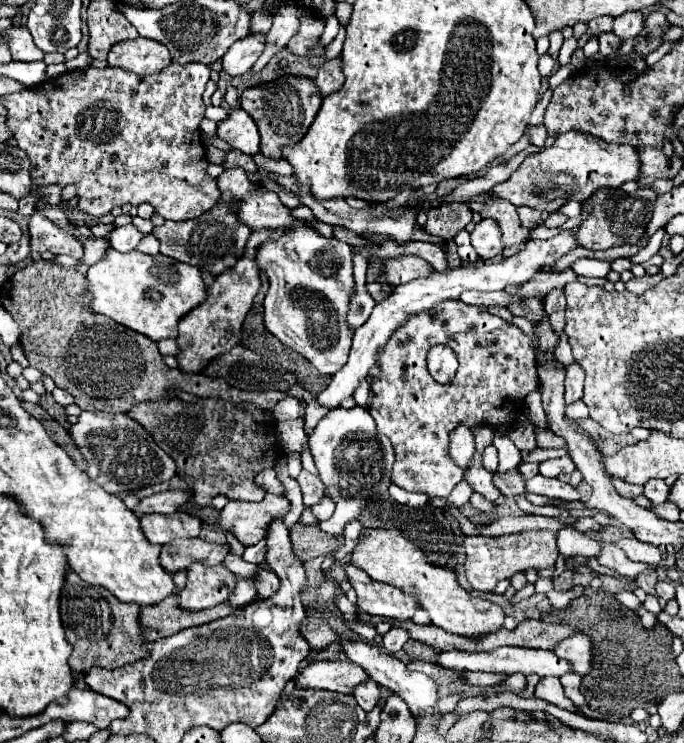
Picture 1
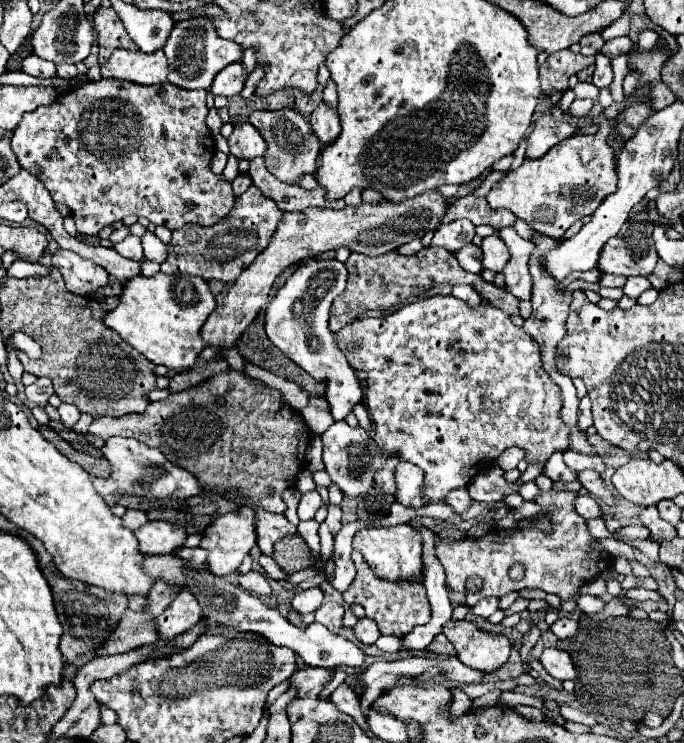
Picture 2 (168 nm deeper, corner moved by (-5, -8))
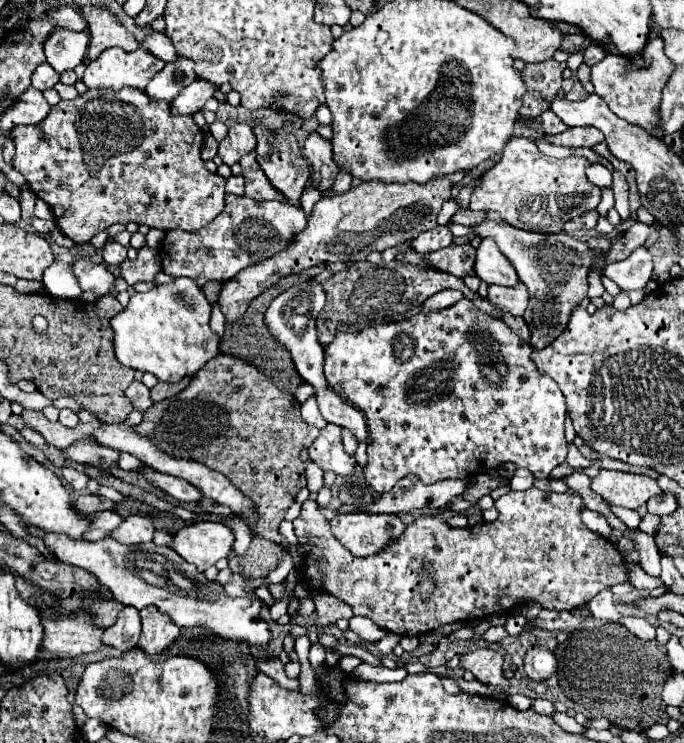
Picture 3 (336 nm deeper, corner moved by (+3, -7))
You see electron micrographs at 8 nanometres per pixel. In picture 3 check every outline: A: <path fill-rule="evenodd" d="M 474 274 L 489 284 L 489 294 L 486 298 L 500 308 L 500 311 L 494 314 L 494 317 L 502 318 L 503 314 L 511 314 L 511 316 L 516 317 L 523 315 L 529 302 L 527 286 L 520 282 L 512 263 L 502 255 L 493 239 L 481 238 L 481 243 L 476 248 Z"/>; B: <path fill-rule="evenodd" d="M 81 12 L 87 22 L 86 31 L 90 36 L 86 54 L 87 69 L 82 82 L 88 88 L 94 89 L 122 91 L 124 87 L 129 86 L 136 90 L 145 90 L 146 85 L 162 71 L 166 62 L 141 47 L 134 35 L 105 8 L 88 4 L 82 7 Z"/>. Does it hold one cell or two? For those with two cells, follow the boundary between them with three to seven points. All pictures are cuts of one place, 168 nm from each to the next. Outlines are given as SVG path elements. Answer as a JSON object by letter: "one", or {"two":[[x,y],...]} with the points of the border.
{"A":{"two":[[519,282],[510,286],[496,283],[489,285]]},"B":{"two":[[139,46],[131,51],[120,47],[109,47],[94,59],[87,60]]}}

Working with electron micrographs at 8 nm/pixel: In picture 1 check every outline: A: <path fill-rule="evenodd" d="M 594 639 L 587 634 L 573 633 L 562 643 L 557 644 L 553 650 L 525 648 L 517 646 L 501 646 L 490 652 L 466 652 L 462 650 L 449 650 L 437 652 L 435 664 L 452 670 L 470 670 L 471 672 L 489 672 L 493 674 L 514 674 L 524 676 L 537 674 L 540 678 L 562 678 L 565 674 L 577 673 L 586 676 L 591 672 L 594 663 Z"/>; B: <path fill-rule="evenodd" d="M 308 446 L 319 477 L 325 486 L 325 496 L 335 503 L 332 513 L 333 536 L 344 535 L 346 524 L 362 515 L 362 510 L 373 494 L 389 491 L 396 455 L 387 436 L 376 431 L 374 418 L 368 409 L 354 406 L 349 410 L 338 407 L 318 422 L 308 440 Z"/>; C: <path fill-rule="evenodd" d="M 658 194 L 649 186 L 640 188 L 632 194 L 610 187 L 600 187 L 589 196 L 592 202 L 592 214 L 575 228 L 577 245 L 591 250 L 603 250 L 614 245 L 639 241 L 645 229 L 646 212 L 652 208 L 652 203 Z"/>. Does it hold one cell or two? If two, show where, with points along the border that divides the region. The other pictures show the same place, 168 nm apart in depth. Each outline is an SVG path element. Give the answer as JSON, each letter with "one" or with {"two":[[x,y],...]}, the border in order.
{"A":{"two":[[552,651],[559,657],[566,659],[572,665],[575,672]]},"B":"one","C":"one"}

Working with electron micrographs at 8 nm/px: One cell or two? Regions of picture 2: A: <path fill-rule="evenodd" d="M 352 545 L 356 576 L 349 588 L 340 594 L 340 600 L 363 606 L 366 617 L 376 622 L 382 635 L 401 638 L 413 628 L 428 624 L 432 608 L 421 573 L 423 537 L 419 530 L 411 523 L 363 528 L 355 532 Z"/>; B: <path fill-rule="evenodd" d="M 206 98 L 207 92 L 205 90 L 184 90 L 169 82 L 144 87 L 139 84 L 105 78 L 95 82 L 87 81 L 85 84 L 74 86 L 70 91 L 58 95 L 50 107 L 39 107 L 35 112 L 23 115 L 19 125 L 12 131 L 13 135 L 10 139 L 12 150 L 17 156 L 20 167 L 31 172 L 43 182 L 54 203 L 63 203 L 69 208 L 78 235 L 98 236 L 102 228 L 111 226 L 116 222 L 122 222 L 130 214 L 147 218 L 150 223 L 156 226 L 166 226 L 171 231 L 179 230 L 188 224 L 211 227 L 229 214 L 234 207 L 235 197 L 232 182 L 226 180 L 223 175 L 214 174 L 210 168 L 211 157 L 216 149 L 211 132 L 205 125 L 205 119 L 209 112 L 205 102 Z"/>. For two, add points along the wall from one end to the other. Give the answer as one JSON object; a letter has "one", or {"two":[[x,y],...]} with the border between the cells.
{"A":{"two":[[354,549],[362,555],[363,559],[377,575],[386,579],[422,578]]},"B":"one"}

